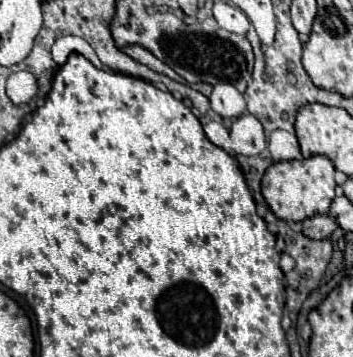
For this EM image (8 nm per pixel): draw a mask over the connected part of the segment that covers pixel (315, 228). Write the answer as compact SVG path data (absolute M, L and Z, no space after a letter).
M315 215L311 219L305 219L301 225L301 233L309 239L327 239L337 229L337 223L327 215Z

